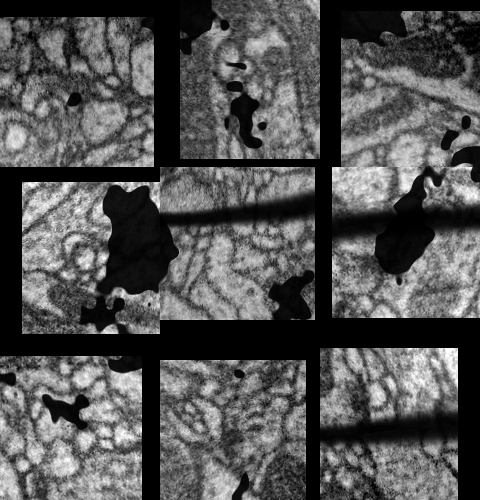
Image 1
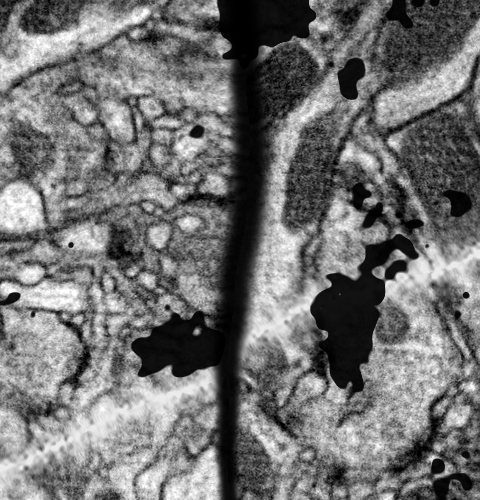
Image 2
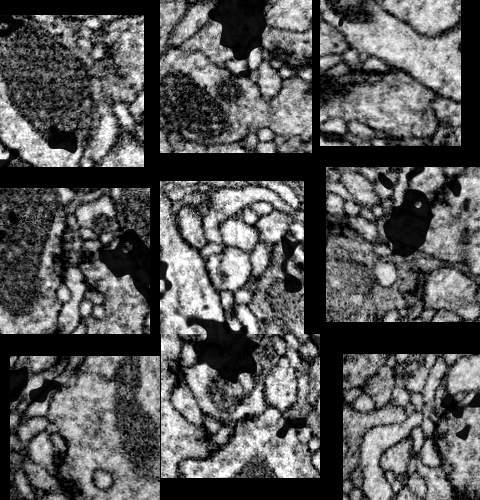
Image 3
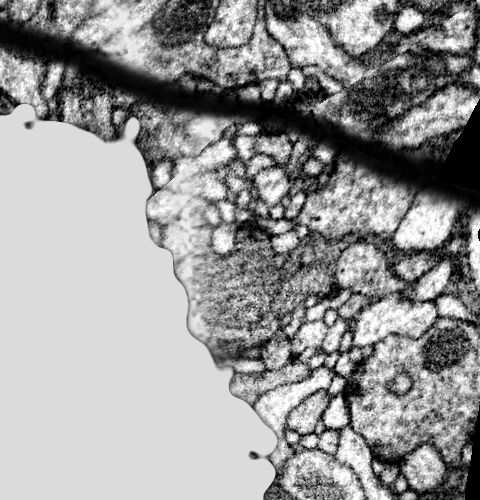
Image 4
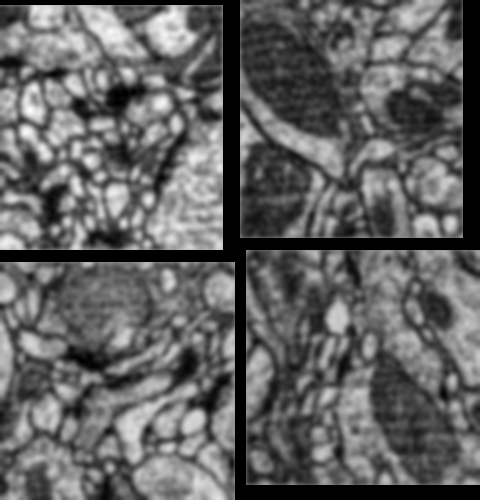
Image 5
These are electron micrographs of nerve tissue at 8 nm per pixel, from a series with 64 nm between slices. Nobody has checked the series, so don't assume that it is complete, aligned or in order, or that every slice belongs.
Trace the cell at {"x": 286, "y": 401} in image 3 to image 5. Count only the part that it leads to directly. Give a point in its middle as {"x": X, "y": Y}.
{"x": 47, "y": 413}

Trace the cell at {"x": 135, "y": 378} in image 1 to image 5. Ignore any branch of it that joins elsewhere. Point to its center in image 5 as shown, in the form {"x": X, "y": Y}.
{"x": 116, "y": 196}

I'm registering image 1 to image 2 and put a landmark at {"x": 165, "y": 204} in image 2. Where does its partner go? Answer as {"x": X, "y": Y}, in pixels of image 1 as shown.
{"x": 32, "y": 105}

